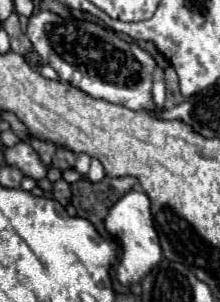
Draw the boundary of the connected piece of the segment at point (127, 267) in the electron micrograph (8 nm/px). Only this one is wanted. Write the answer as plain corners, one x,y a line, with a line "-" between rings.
131,190
119,202
113,204
113,208
109,210
109,214
105,218
107,232
121,244
121,260
117,264
117,280
125,286
131,286
131,284
137,284
139,280
143,280
149,274
149,270
153,270
153,266
157,266
157,262
161,260
161,246
159,246
157,232
153,228
149,204
151,202
145,192

